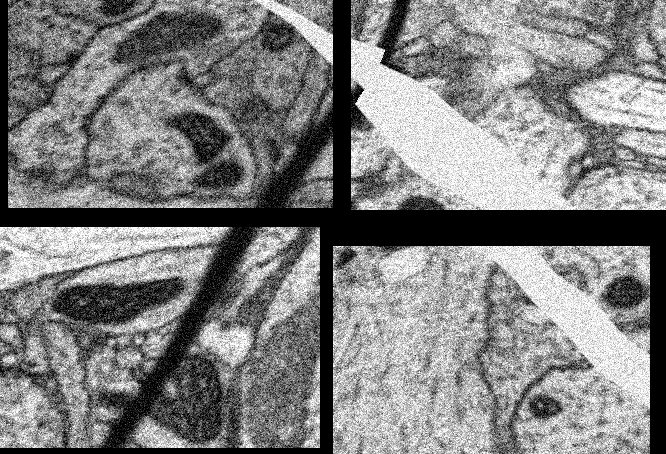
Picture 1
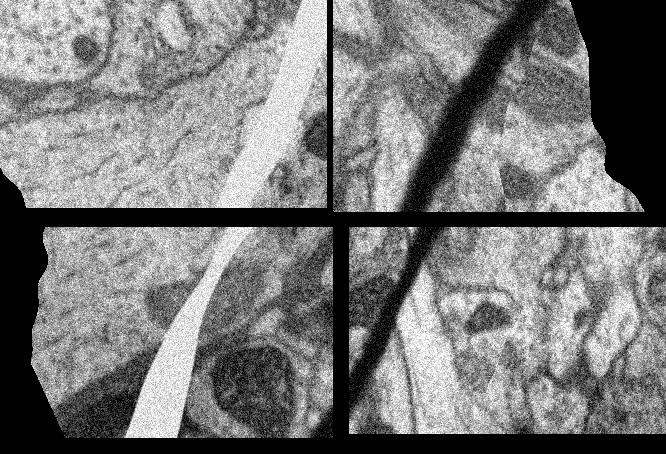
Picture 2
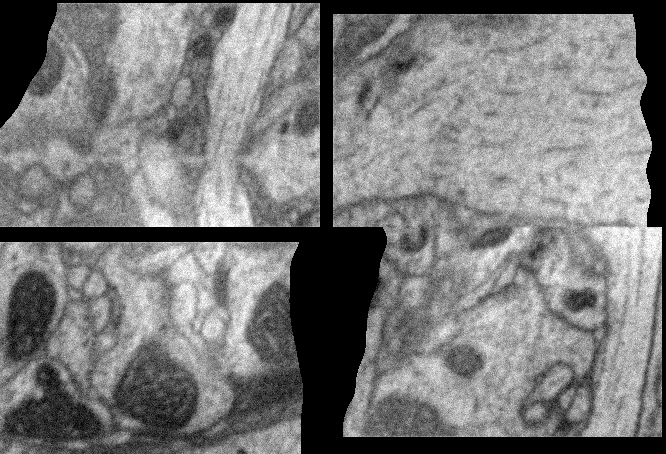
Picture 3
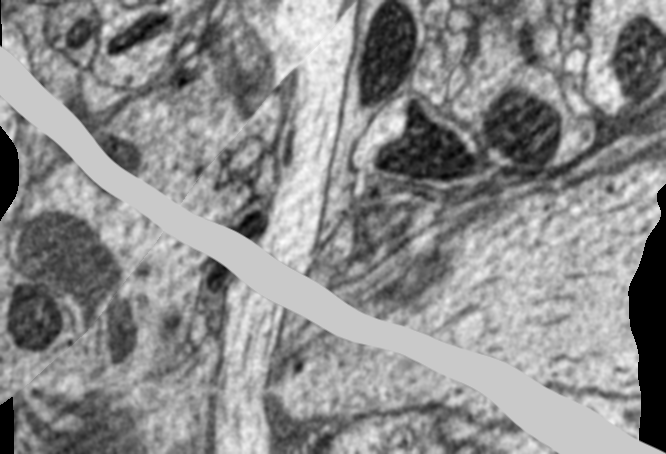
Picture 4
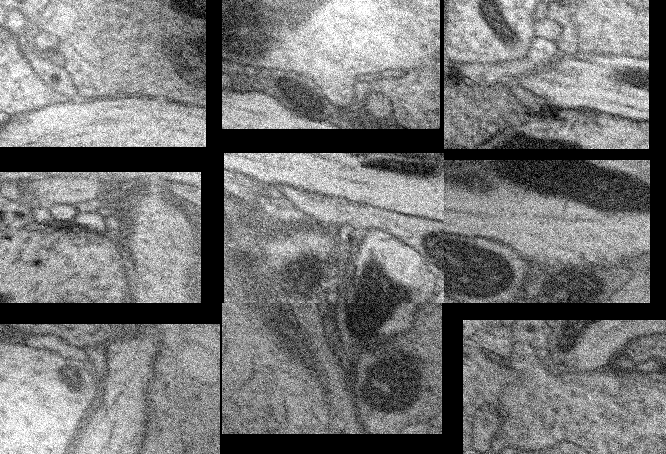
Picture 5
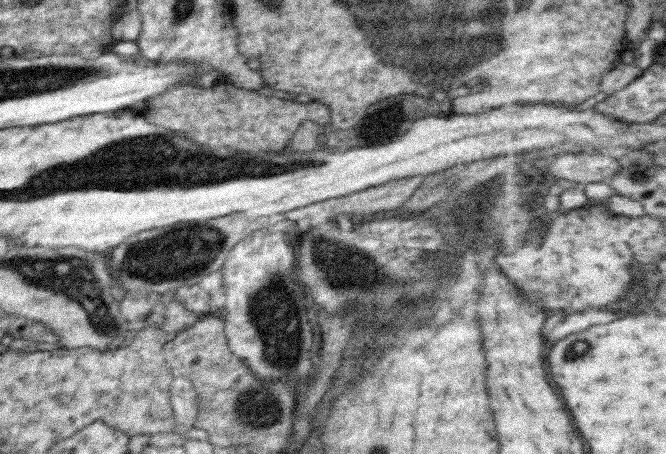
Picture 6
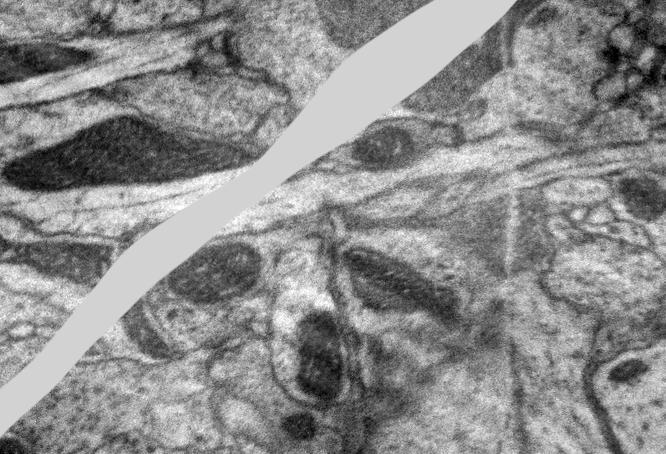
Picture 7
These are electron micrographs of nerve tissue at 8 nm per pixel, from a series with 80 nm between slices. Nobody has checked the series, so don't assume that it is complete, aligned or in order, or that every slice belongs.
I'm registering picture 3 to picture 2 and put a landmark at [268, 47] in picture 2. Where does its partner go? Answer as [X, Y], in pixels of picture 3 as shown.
[301, 192]

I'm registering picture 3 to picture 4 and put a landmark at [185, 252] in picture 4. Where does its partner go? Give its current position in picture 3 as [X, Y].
[168, 22]

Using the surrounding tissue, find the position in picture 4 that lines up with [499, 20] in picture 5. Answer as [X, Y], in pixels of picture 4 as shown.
[127, 38]

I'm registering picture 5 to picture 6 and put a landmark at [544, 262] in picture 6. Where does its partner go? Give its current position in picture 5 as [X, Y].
[78, 283]

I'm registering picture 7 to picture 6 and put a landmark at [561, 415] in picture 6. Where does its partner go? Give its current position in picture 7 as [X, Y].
[602, 438]

